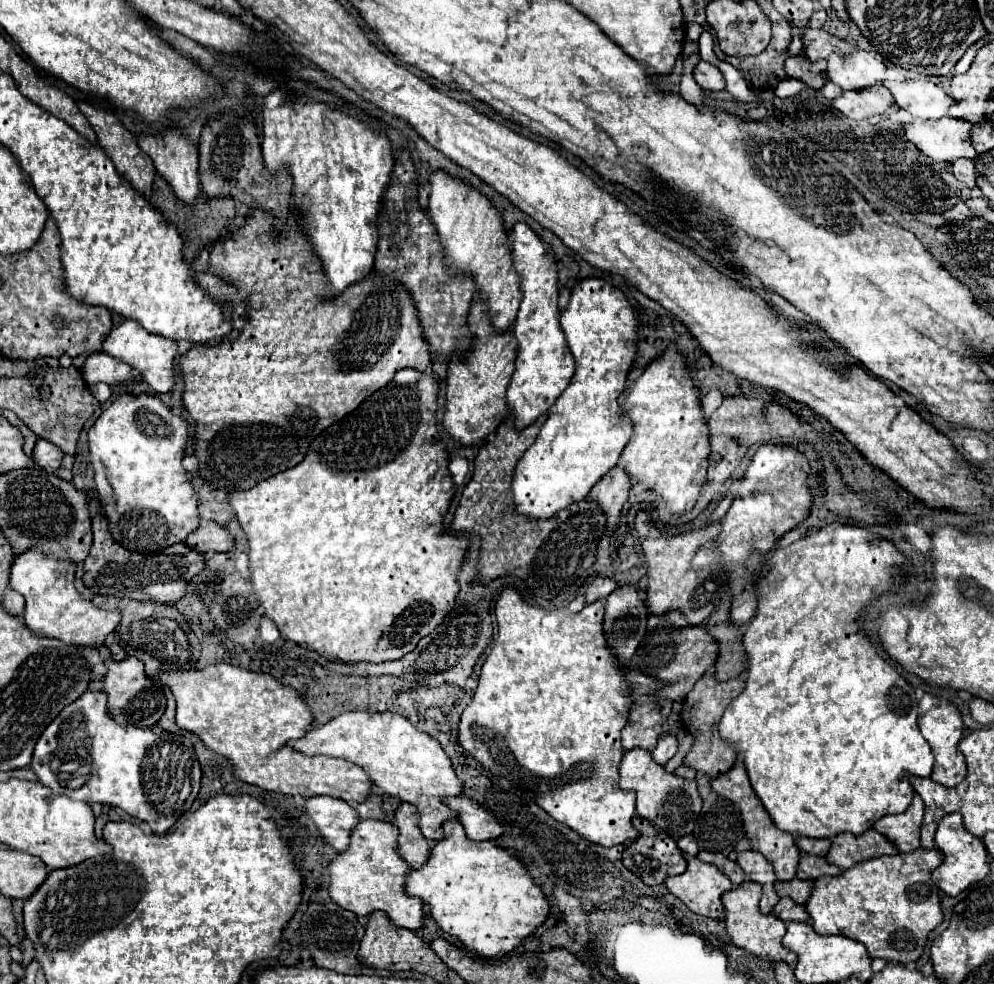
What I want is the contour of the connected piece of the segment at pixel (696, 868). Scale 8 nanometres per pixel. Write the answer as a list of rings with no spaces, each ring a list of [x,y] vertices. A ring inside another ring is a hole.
[[[686,855],[686,861],[688,869],[666,881],[668,891],[690,911],[710,919],[720,919],[724,915],[720,897],[734,887],[732,881],[712,863],[704,863],[692,855]]]

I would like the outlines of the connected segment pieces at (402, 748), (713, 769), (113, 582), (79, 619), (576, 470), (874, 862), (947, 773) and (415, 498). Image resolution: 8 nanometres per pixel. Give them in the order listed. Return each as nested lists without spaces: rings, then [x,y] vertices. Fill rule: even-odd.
[[[348,711],[338,715],[330,723],[308,731],[306,737],[290,741],[290,745],[304,755],[342,757],[360,765],[370,775],[376,787],[418,807],[420,829],[430,841],[440,841],[444,837],[444,821],[456,817],[456,813],[442,803],[442,797],[456,797],[462,793],[462,781],[456,777],[450,757],[434,737],[418,731],[402,715]]]
[[[714,667],[706,669],[702,679],[686,695],[684,705],[682,705],[682,715],[680,717],[684,721],[684,727],[696,739],[694,749],[684,759],[684,765],[690,765],[690,767],[694,767],[698,771],[704,771],[712,779],[726,773],[734,765],[734,761],[738,759],[738,753],[736,753],[736,749],[732,745],[726,745],[726,741],[722,741],[722,737],[718,733],[718,721],[722,719],[722,713],[724,713],[726,705],[730,705],[730,701],[734,697],[738,697],[738,693],[742,693],[744,687],[746,687],[746,681],[742,677],[736,677],[734,681],[720,683],[720,681],[714,681]]]
[[[98,511],[92,521],[94,543],[92,551],[84,561],[84,585],[98,595],[114,595],[136,601],[156,601],[156,603],[176,603],[186,595],[186,585],[204,569],[206,559],[200,551],[190,549],[184,543],[170,545],[158,553],[142,555],[122,549],[108,531],[106,515]]]
[[[28,549],[18,555],[12,573],[10,585],[26,599],[24,621],[28,629],[32,629],[40,637],[54,637],[68,645],[96,645],[100,647],[108,633],[116,629],[122,615],[106,609],[98,609],[92,601],[84,599],[82,593],[74,585],[76,565],[72,561],[56,561],[54,557],[46,557],[38,553],[38,549]]]
[[[586,277],[574,287],[570,303],[560,321],[570,351],[576,359],[576,373],[566,391],[548,409],[548,421],[542,425],[536,443],[518,461],[512,485],[518,513],[534,519],[552,517],[556,511],[582,501],[590,493],[590,489],[604,477],[604,473],[616,467],[626,441],[630,441],[632,437],[632,425],[630,421],[626,421],[626,417],[622,417],[622,409],[618,405],[618,397],[626,389],[626,377],[636,359],[638,343],[638,325],[626,295],[598,277]]]
[[[916,849],[910,853],[882,855],[854,865],[836,877],[820,877],[814,883],[812,895],[806,901],[806,911],[812,917],[812,927],[820,935],[846,935],[866,945],[872,959],[880,957],[896,963],[912,963],[924,953],[930,931],[934,931],[942,919],[940,889],[932,881],[932,871],[942,863],[942,853],[938,849]]]
[[[924,693],[918,707],[920,707],[920,715],[918,715],[920,731],[922,731],[924,739],[930,743],[932,753],[936,757],[936,765],[934,765],[934,771],[930,777],[944,787],[956,787],[966,777],[966,761],[964,761],[962,751],[958,749],[958,743],[964,735],[960,711],[952,703],[948,703],[946,699],[940,699],[940,697],[930,695],[930,693]]]
[[[400,369],[392,381],[370,395],[364,403],[358,405],[350,415],[346,415],[342,421],[330,425],[324,429],[310,445],[306,457],[302,463],[298,463],[292,469],[286,469],[256,487],[248,491],[234,491],[230,495],[230,505],[248,535],[248,557],[252,565],[250,581],[258,593],[258,601],[264,607],[264,615],[272,619],[280,635],[294,643],[306,643],[310,649],[342,663],[384,663],[384,661],[396,661],[402,659],[406,653],[410,653],[422,637],[426,637],[434,627],[442,623],[442,619],[450,613],[454,607],[456,595],[458,595],[458,571],[464,561],[464,553],[470,547],[470,539],[456,537],[444,533],[442,521],[448,513],[450,501],[454,497],[454,481],[448,471],[448,451],[442,443],[440,429],[438,429],[438,375],[422,373],[416,369]],[[414,605],[414,615],[402,615],[408,607]]]

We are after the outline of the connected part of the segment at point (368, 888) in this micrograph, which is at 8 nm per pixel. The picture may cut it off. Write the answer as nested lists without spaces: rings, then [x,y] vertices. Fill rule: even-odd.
[[[362,819],[352,831],[348,851],[340,853],[330,865],[330,897],[356,915],[384,911],[396,927],[418,931],[424,927],[426,913],[422,899],[410,897],[404,891],[410,871],[412,867],[398,857],[398,829],[388,821]]]

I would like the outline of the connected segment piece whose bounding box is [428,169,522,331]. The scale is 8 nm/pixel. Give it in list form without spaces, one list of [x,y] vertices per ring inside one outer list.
[[[442,169],[430,175],[430,185],[432,193],[428,199],[428,211],[440,235],[448,267],[474,277],[478,291],[484,291],[488,297],[492,325],[506,331],[514,323],[522,291],[518,289],[518,273],[514,273],[512,267],[512,249],[508,245],[508,233],[500,211],[478,189]]]

